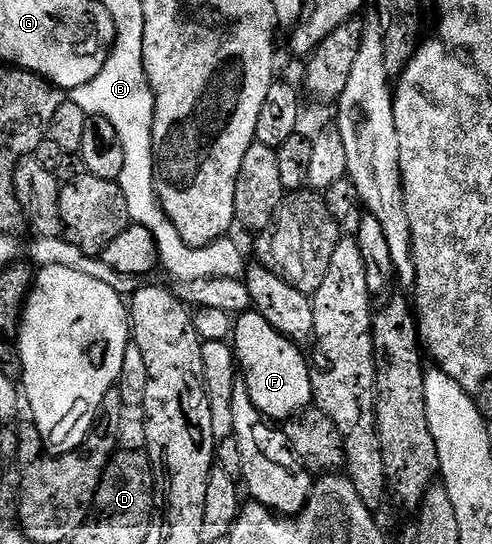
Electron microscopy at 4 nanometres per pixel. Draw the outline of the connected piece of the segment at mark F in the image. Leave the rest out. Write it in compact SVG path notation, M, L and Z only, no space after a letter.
M255 308L248 309L235 319L232 327L230 345L236 352L236 364L242 375L243 385L247 386L250 398L254 400L254 406L262 416L276 424L284 424L303 414L305 410L313 405L314 395L312 384L314 381L313 371L308 371L308 362L299 345L278 331L270 321L266 320Z

